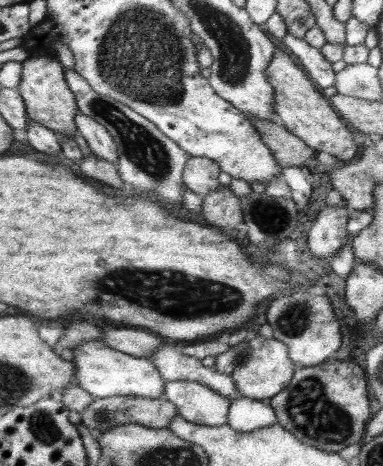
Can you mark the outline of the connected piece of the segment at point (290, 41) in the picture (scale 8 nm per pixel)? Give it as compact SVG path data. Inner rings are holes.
M286 32L286 36L278 43L300 59L300 65L306 69L307 76L315 85L322 88L334 85L336 72L332 70L332 63L324 61L318 49L310 47L302 38L293 36L290 32Z

